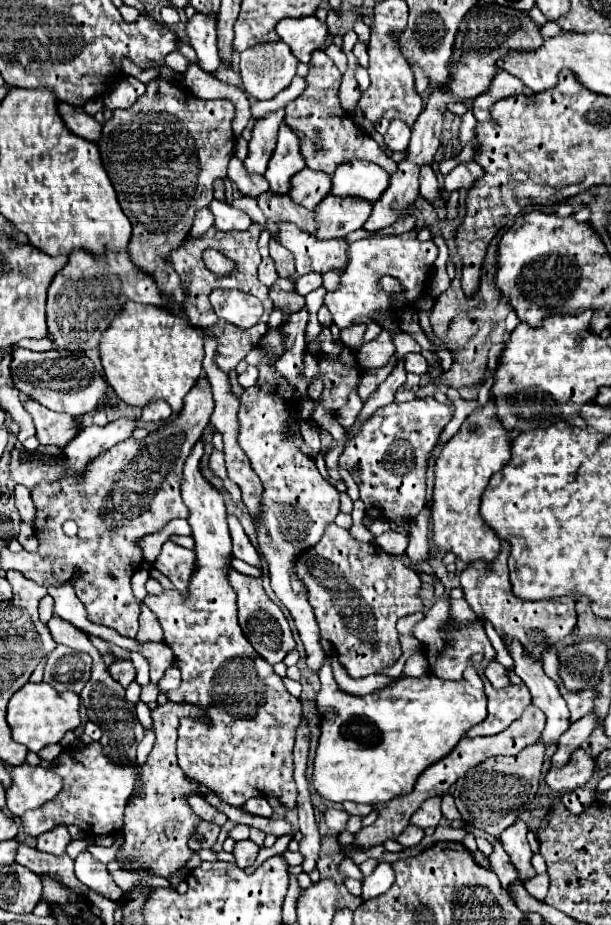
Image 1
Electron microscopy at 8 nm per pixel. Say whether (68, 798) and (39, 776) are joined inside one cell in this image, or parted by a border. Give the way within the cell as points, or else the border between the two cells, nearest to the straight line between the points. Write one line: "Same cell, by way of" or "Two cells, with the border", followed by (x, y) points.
Two cells, with the border (21, 817), (27, 811), (46, 805), (46, 802), (57, 798), (58, 794), (62, 791), (64, 785), (63, 778), (51, 768)

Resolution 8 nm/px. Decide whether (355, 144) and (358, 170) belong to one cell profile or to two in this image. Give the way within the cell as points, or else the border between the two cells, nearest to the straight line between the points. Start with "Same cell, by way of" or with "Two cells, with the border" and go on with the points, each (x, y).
Two cells, with the border (331, 175), (334, 174), (338, 166), (346, 165), (355, 159), (373, 162), (391, 175)

